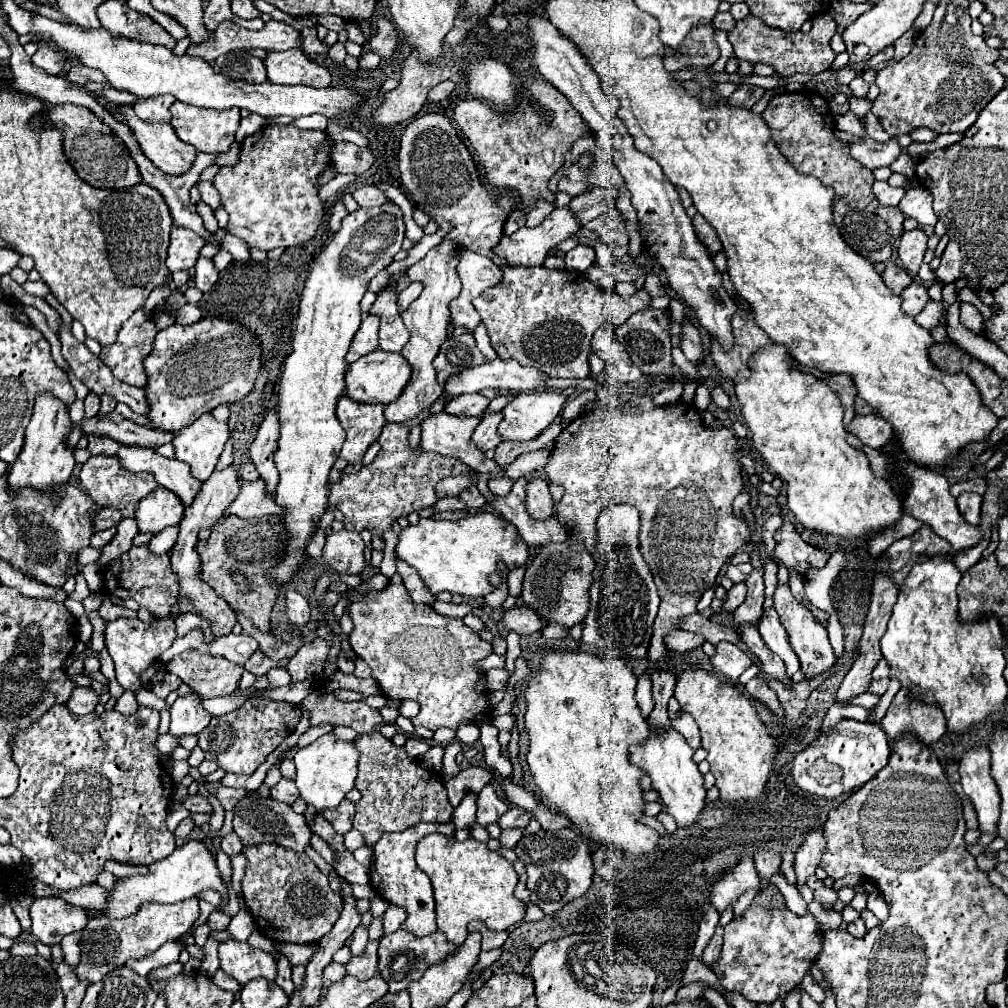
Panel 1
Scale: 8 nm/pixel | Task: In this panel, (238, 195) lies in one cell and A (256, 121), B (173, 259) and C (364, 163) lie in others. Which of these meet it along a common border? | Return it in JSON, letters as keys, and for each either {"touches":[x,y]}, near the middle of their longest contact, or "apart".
{"A":{"touches":[253,133]},"B":"apart","C":{"touches":[331,154]}}

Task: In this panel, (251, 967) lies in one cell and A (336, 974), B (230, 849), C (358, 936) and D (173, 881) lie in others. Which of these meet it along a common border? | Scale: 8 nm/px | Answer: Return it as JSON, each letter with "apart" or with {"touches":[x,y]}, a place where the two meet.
{"A":"apart","B":"apart","C":"apart","D":"apart"}

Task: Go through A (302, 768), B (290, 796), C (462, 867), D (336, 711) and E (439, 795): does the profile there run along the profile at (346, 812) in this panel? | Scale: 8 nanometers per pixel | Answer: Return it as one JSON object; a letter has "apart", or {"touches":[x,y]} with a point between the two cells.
{"A":{"touches":[333,807]},"B":"apart","C":"apart","D":"apart","E":{"touches":[353,815]}}

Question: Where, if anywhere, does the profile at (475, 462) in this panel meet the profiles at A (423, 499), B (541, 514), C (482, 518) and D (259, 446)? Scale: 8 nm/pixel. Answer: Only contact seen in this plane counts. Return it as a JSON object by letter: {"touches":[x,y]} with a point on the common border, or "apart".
{"A":{"touches":[449,456]},"B":"apart","C":"apart","D":"apart"}

